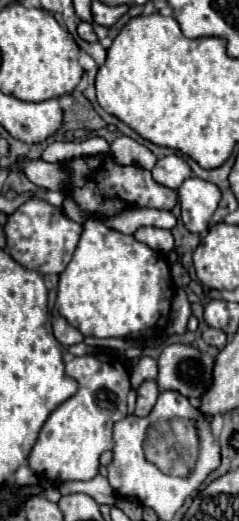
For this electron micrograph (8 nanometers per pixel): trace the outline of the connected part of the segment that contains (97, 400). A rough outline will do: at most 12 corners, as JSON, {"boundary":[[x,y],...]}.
{"boundary":[[97,355],[65,373],[79,391],[45,421],[29,467],[89,481],[127,415],[129,373]]}

